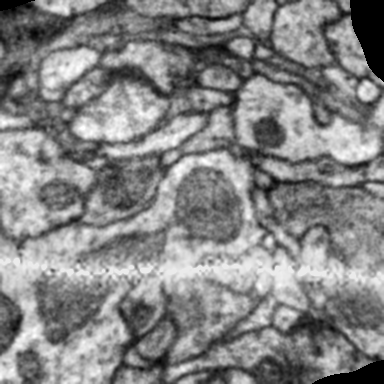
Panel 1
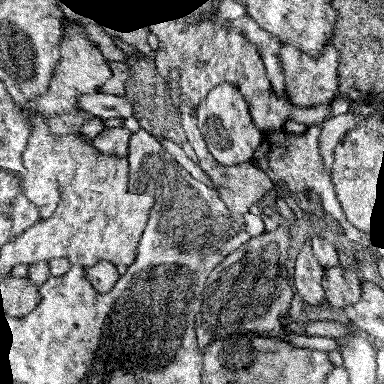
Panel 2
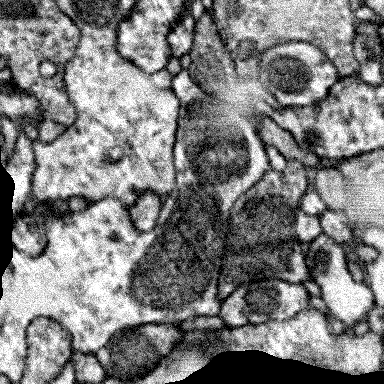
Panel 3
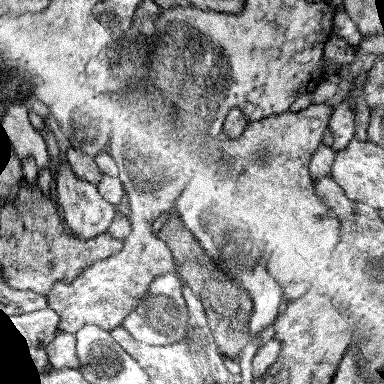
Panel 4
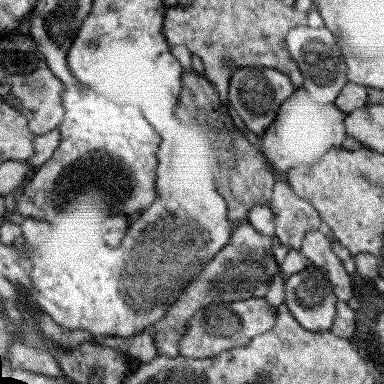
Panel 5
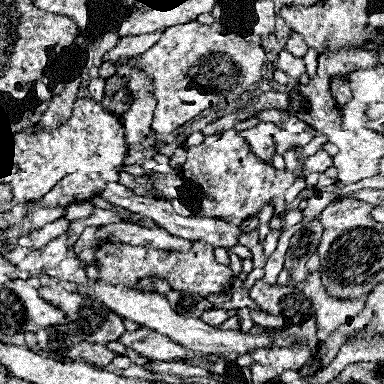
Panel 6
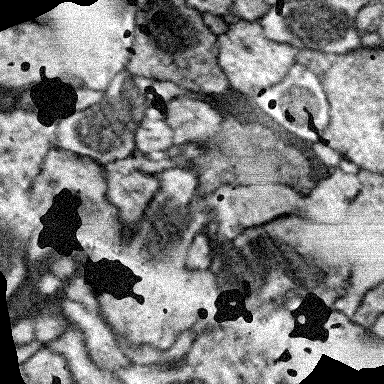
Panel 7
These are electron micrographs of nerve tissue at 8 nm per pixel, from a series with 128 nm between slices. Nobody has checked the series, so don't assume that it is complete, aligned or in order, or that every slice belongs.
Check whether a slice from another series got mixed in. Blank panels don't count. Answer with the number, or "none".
6

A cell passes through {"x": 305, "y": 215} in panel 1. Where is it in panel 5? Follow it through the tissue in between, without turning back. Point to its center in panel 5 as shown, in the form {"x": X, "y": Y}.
{"x": 239, "y": 172}

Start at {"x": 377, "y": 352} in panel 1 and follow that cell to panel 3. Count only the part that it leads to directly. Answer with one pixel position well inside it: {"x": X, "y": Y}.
{"x": 128, "y": 131}

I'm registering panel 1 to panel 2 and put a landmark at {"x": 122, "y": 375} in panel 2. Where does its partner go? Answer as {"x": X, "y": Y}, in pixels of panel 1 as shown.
{"x": 38, "y": 317}

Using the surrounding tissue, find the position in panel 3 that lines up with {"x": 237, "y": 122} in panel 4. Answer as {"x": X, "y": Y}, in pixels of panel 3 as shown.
{"x": 150, "y": 212}

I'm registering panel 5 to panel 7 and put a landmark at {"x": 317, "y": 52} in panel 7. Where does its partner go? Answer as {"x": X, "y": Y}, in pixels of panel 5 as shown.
{"x": 299, "y": 62}

